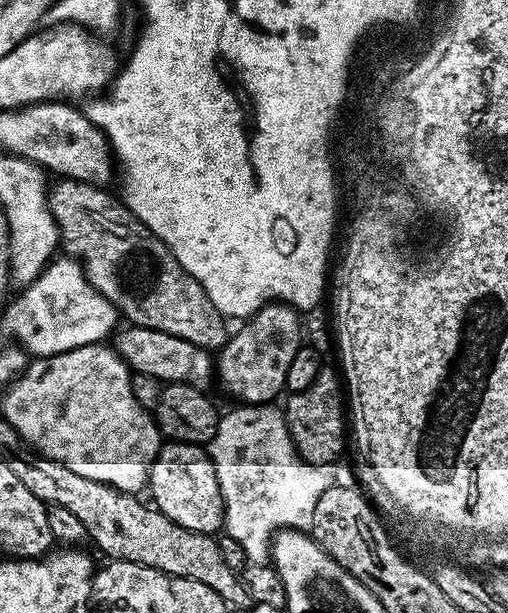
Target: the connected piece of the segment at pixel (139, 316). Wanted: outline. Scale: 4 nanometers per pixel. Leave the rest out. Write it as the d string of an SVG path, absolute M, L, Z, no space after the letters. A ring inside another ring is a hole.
M61 177L51 184L48 212L60 230L63 254L79 262L90 285L94 285L98 293L106 297L106 301L114 304L117 312L123 318L124 315L128 318L125 320L129 324L146 329L162 329L162 333L174 333L174 337L182 337L182 341L190 341L190 345L204 347L209 353L219 352L230 338L230 327L227 327L229 324L225 316L220 314L214 301L206 297L206 289L202 289L202 285L198 285L198 281L194 281L194 277L186 273L182 265L178 265L168 246L119 198L112 199L110 191L94 184Z

